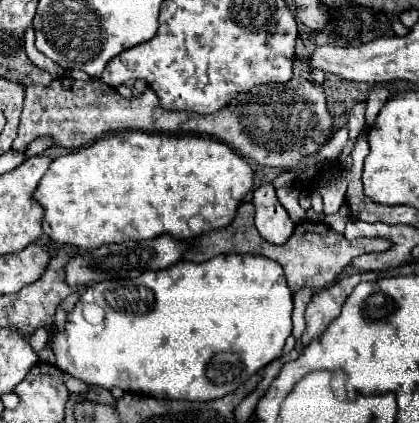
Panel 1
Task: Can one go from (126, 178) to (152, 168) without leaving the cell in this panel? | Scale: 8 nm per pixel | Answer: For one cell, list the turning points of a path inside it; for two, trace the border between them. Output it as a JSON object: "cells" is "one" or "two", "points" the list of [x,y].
{"cells":"one","points":[[139,177]]}

